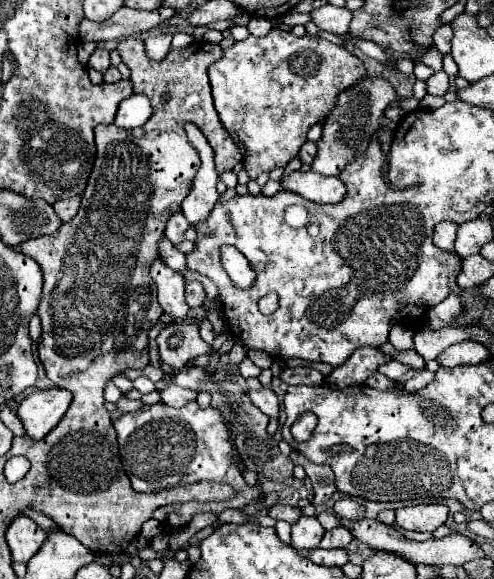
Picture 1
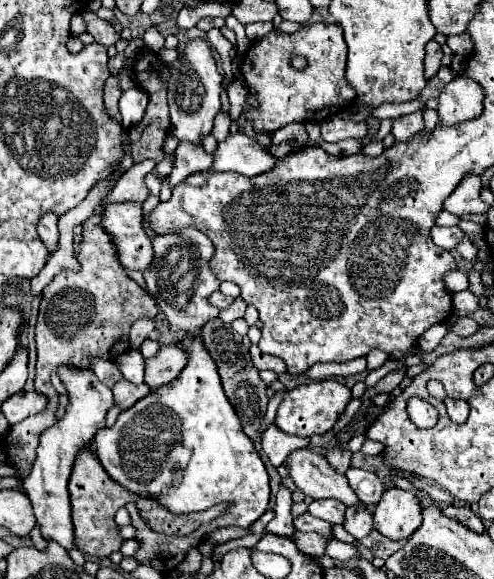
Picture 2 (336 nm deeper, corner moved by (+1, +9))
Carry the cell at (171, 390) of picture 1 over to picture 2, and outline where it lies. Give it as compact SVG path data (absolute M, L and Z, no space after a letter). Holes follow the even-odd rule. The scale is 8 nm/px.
M119 380L113 386L115 406L119 406L121 410L129 410L137 400L145 398L149 392L151 392L151 388L147 384L131 384L127 380Z

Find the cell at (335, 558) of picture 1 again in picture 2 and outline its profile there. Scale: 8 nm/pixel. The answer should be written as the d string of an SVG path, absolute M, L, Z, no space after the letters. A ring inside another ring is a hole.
M359 504L359 506L351 506L345 512L345 530L355 538L361 540L365 538L371 528L373 528L373 512L369 504Z

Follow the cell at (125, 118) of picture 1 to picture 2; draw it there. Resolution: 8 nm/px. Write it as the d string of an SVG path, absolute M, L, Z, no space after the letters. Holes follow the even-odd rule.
M129 88L121 94L119 112L121 112L121 122L127 130L143 120L147 102L149 102L149 96L141 88Z

